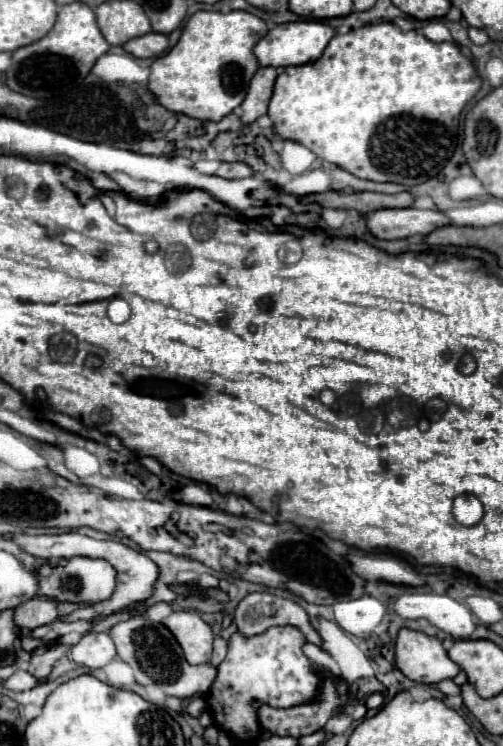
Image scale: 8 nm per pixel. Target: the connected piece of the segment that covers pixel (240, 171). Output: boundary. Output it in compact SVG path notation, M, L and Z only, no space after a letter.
M234 161L234 163L222 163L216 171L216 175L226 177L226 179L242 179L242 177L252 177L252 167L242 163L242 161Z

